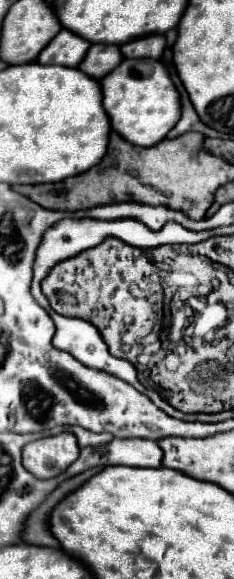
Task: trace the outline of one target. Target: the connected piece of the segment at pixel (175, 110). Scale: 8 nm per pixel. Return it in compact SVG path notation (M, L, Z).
M132 58L122 60L106 78L100 80L104 94L104 108L110 116L112 130L136 146L154 146L178 124L182 116L180 92L176 90L168 68L160 60Z

